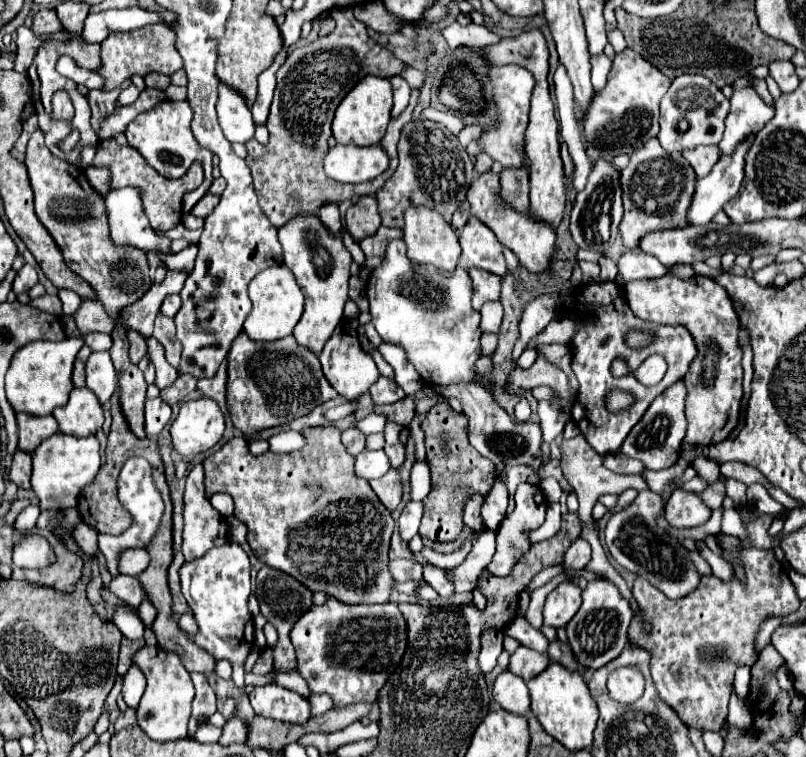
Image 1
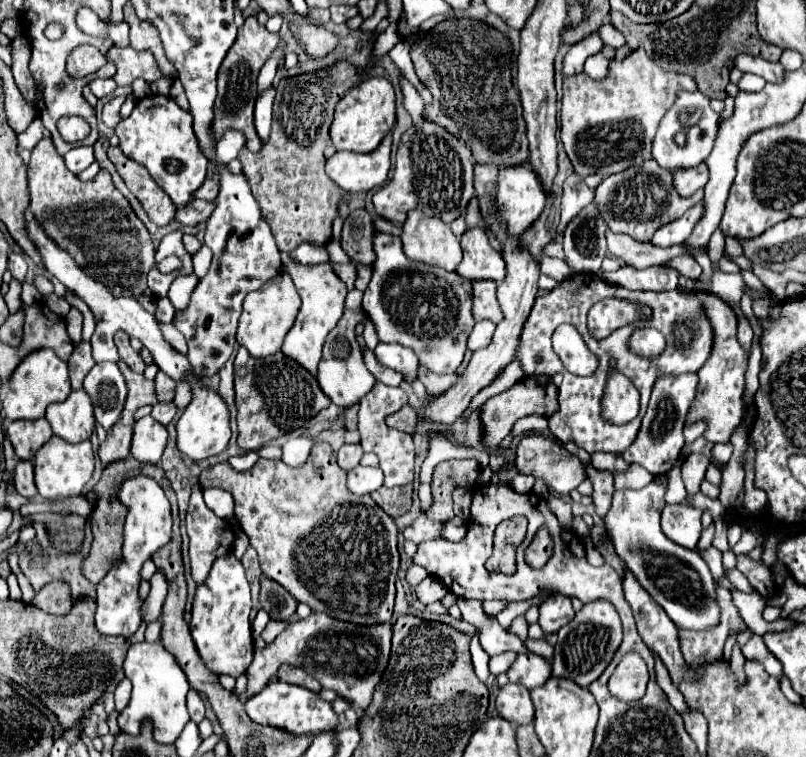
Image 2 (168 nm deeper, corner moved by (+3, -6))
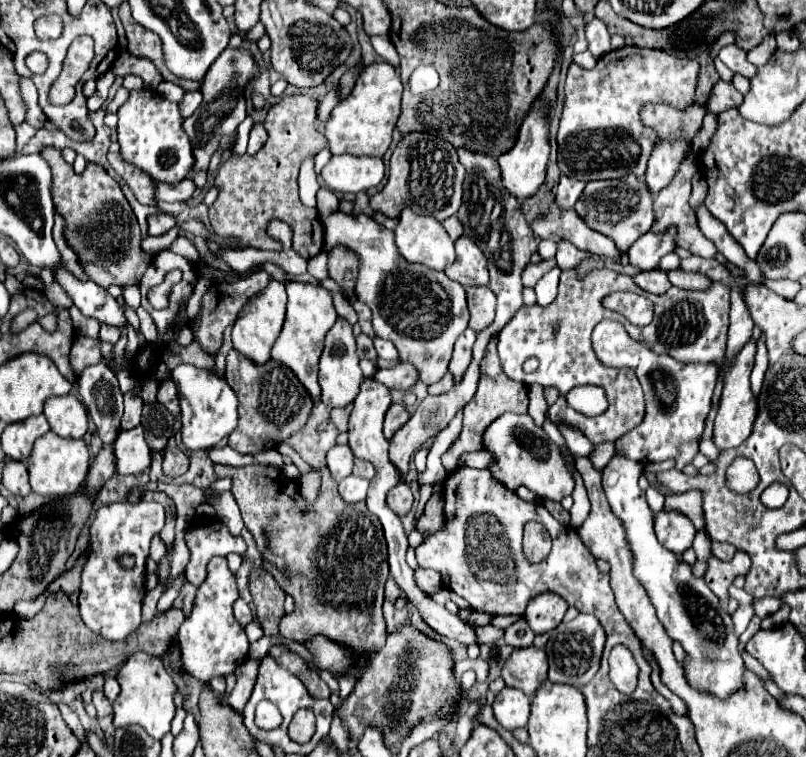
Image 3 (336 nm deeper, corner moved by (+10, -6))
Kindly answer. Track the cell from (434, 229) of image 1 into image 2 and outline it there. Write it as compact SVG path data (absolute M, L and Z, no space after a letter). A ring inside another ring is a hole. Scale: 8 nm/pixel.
M419 210L407 214L403 224L403 250L411 260L453 272L461 262L461 246L441 218L427 218Z

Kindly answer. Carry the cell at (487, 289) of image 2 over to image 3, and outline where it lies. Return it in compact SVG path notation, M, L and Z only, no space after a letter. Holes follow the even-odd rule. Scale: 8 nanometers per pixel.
M470 286L468 294L468 310L470 310L470 328L480 332L490 322L494 322L494 294L490 294L488 286Z

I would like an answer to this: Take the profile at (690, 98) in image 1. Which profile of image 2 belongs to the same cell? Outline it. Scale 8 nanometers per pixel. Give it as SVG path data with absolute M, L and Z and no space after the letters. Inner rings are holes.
M681 92L677 96L677 102L671 106L671 110L665 114L665 118L661 120L661 126L657 130L657 136L653 140L653 158L657 160L657 164L665 170L681 170L681 168L693 168L697 164L701 164L709 152L713 150L713 142L719 130L719 114L715 114L709 106L709 100L701 94L701 92ZM683 132L687 142L685 146L677 146L675 144L675 134Z

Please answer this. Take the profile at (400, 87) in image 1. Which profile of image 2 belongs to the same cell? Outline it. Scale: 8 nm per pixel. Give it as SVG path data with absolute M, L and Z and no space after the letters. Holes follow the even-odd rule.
M391 134L385 142L369 152L335 152L327 160L327 176L345 192L367 192L371 188L381 186L389 174L389 160L391 154Z

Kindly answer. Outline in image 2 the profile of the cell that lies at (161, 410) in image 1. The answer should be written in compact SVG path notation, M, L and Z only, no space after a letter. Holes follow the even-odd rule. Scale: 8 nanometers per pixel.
M145 416L135 422L131 456L137 462L159 466L165 444L167 444L167 430L161 430L161 426L157 426L157 422L153 422L151 416Z

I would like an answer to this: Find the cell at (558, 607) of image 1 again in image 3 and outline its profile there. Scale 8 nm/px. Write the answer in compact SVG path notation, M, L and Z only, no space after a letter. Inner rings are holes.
M546 592L530 600L524 612L524 618L528 626L534 630L534 634L544 634L554 630L562 622L566 610L568 610L568 604L564 598L558 598L558 594Z

